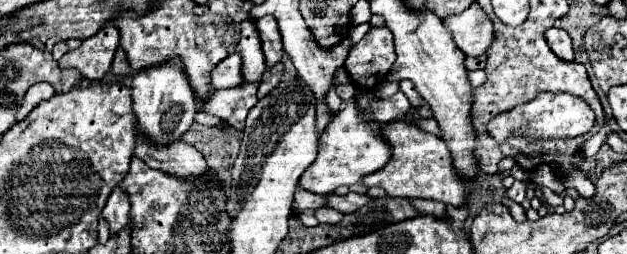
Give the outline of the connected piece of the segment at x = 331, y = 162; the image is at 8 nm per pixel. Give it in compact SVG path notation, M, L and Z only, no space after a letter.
M352 99L346 107L334 115L320 137L320 149L316 161L302 173L300 185L312 193L328 195L340 185L354 185L362 177L378 171L392 157L392 147L382 135L382 123L366 119L368 115L358 111L358 103Z

